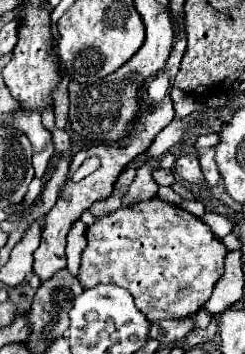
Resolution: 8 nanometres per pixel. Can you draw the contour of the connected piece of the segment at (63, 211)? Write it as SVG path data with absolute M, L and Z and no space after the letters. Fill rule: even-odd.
M141 91L141 95L139 95L139 107L141 107L141 111L139 111L137 119L135 119L133 123L129 123L127 133L123 135L123 139L119 139L117 143L111 143L111 145L95 145L95 147L89 147L89 149L81 149L81 151L77 151L75 157L71 159L69 173L67 173L67 179L65 179L65 183L63 183L63 187L61 187L61 191L59 191L57 203L55 203L55 207L47 213L47 217L45 217L45 225L43 225L43 233L41 233L41 245L39 245L39 249L35 251L35 255L33 255L33 257L35 257L33 269L35 269L35 275L39 275L41 281L43 281L43 279L49 279L55 271L59 271L59 269L65 267L65 243L67 243L67 233L69 233L69 229L73 227L73 223L79 221L81 213L87 211L95 201L103 201L103 199L107 199L107 197L111 195L113 185L115 185L117 177L121 175L121 171L127 167L127 163L131 163L137 155L145 153L145 151L151 147L155 135L157 135L163 127L167 127L167 125L173 121L173 117L175 117L175 111L173 111L173 103L171 103L171 101L165 101L165 103L161 103L161 105L155 105L145 91ZM93 155L99 157L99 161L101 161L99 169L93 171L93 173L89 173L89 175L83 177L81 181L73 181L73 175L75 175L77 169L83 165L83 161L85 161L87 157L93 157Z

